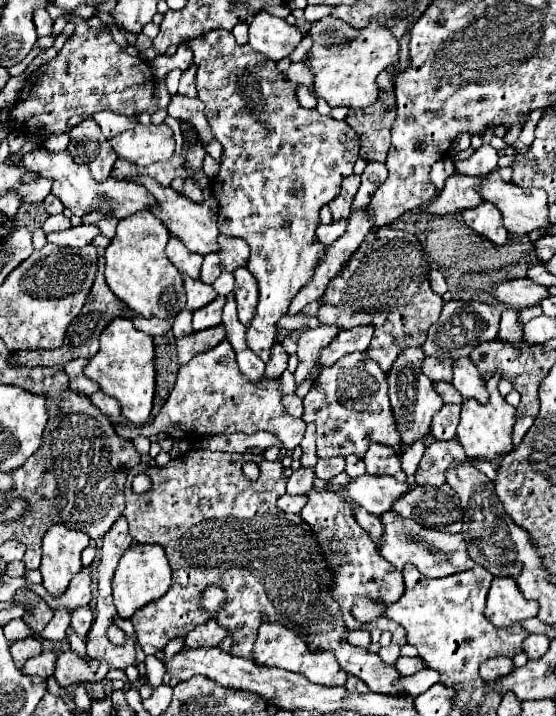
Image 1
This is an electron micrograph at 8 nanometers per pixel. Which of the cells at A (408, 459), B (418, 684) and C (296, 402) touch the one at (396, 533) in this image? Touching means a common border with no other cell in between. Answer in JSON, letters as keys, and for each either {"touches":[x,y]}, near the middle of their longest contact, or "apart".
{"A":"apart","B":"apart","C":"apart"}

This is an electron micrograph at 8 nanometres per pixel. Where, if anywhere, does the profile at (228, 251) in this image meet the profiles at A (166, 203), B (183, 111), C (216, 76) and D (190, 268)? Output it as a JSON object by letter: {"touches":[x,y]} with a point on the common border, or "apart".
{"A":{"touches":[218,242]},"B":"apart","C":{"touches":[244,240]},"D":"apart"}

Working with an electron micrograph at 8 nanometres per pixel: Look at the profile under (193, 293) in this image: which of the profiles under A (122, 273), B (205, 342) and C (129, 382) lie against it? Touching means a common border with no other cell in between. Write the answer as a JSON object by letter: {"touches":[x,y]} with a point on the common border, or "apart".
{"A":{"touches":[185,291]},"B":"apart","C":"apart"}

